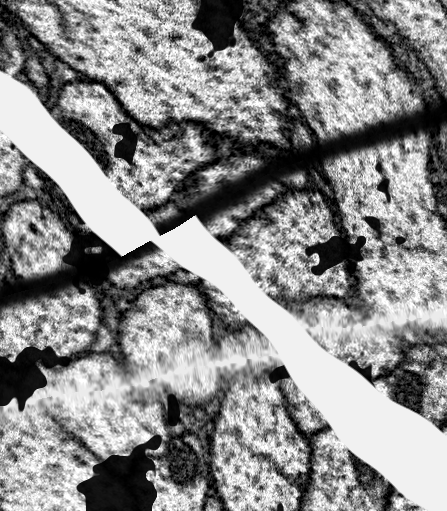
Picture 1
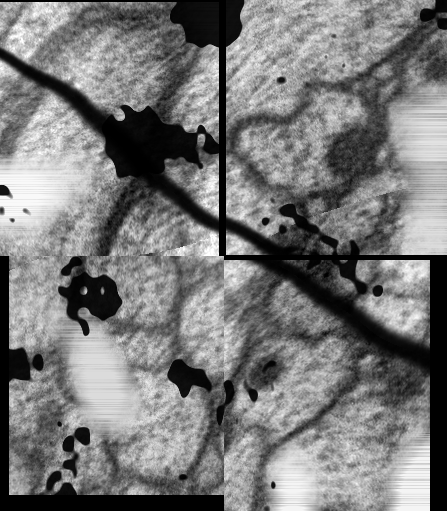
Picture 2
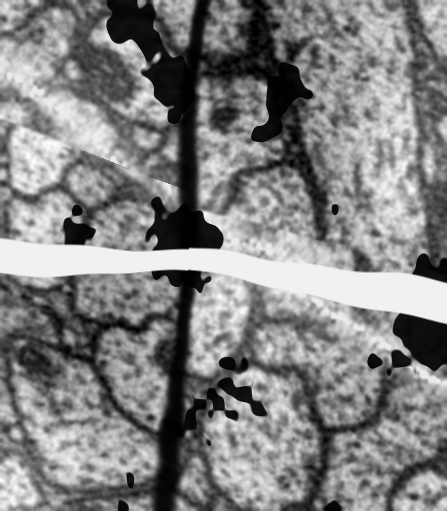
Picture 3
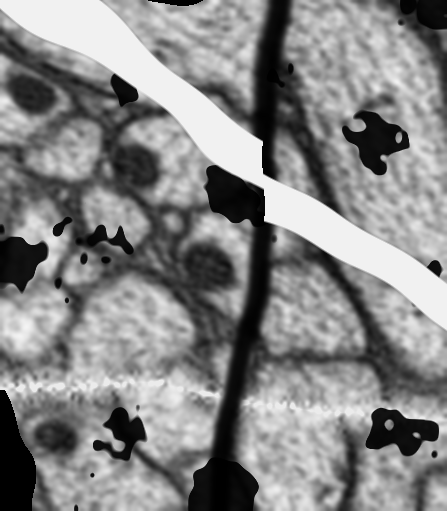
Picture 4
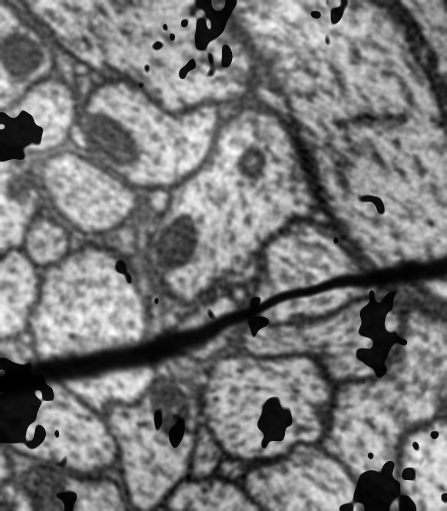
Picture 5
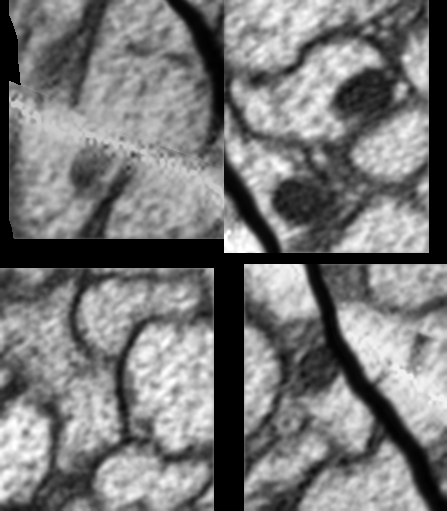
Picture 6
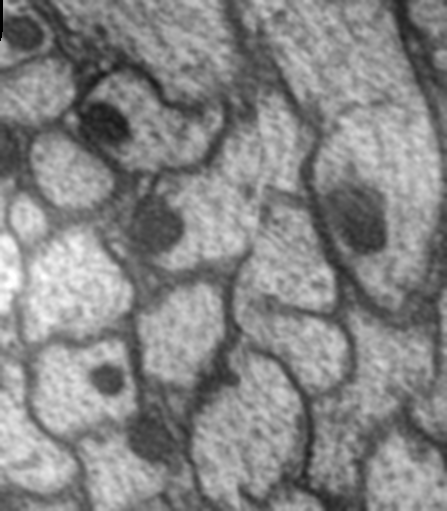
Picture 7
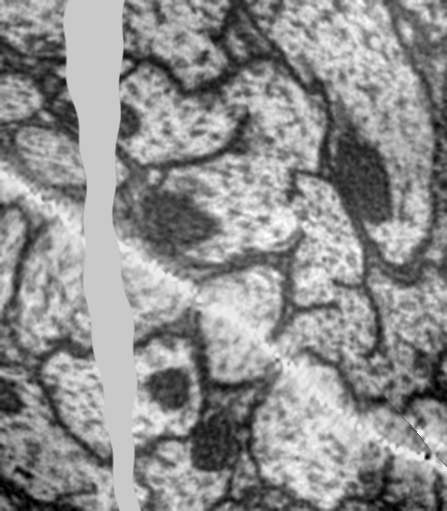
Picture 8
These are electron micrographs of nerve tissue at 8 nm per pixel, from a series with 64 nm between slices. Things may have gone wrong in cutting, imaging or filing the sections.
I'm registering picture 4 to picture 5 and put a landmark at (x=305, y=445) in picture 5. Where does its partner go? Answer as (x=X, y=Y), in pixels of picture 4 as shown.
(x=330, y=510)

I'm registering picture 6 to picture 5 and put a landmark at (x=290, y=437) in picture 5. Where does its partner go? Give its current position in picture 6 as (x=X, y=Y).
(x=156, y=437)

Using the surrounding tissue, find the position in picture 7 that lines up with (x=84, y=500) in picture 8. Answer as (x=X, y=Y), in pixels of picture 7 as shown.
(x=27, y=473)

